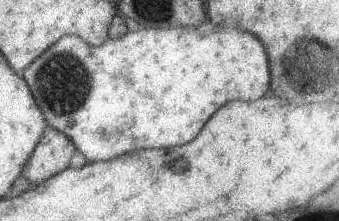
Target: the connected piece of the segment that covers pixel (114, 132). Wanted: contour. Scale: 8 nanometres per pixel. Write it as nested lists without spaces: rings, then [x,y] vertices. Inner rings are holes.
[[[209,19],[198,26],[189,28],[185,26],[175,26],[167,29],[140,27],[138,31],[125,32],[117,39],[106,39],[105,43],[101,43],[101,47],[90,46],[81,38],[67,34],[50,45],[47,51],[43,51],[33,63],[29,63],[29,67],[25,67],[21,77],[25,79],[27,87],[31,89],[31,95],[33,95],[35,103],[42,111],[46,124],[68,137],[75,149],[84,155],[87,162],[106,162],[115,156],[141,148],[155,149],[155,147],[183,145],[183,143],[191,141],[193,135],[197,135],[197,131],[203,127],[203,123],[209,119],[210,115],[213,115],[214,111],[217,111],[218,107],[231,99],[243,99],[243,101],[251,102],[253,99],[259,99],[266,95],[270,81],[267,55],[265,55],[261,43],[249,33],[243,33],[243,31],[237,31],[237,29],[221,29],[213,25]]]

